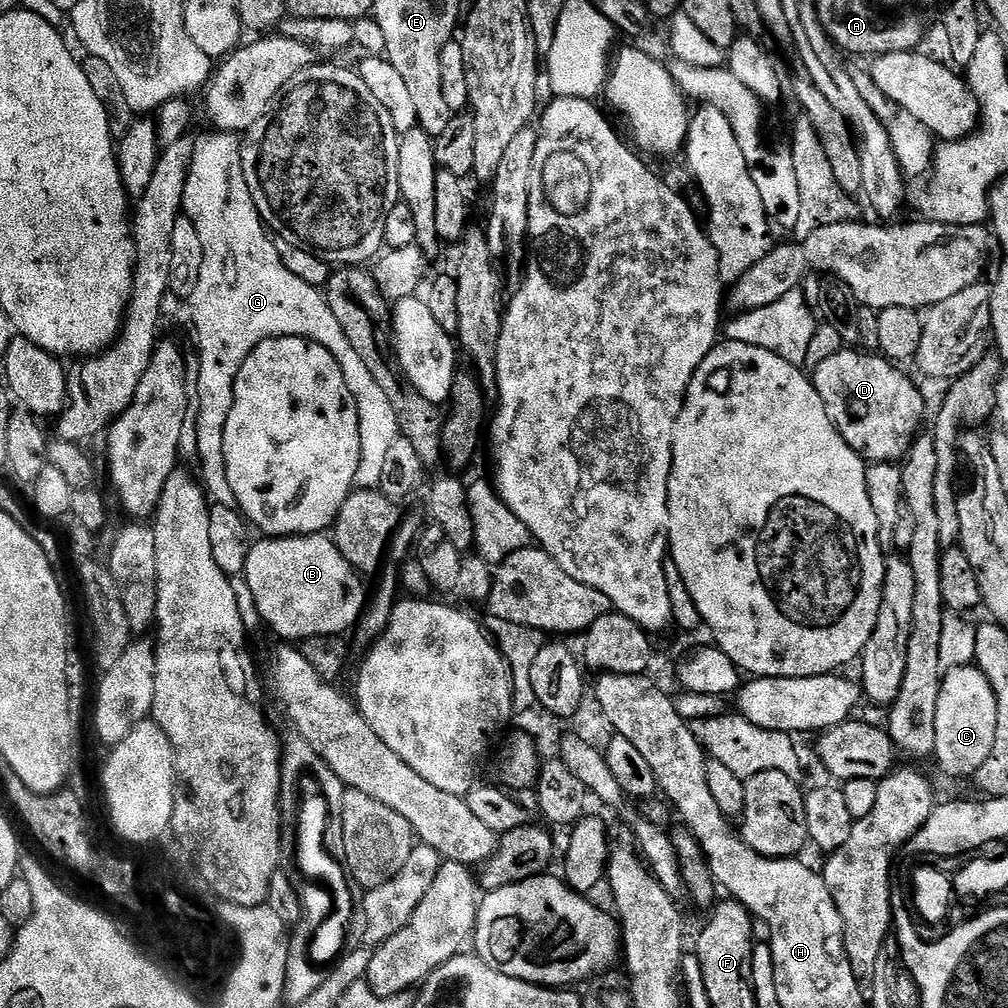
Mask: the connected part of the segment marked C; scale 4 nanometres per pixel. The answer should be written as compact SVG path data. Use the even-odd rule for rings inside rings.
M951 668L943 673L938 694L938 718L934 718L934 734L936 750L934 760L948 776L975 777L976 772L990 758L990 750L994 750L994 734L998 734L998 698L994 698L994 690L981 668Z

